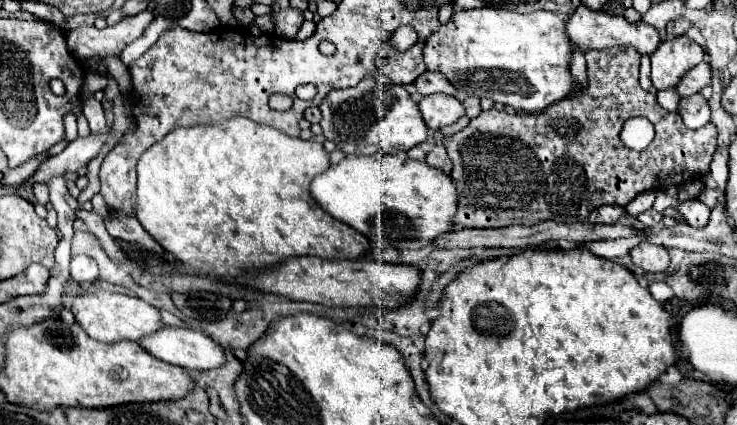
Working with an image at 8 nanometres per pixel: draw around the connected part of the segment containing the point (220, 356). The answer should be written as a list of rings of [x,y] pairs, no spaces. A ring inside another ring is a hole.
[[[165,326],[139,344],[149,350],[149,354],[185,370],[213,370],[227,362],[225,350],[213,338],[189,328]]]

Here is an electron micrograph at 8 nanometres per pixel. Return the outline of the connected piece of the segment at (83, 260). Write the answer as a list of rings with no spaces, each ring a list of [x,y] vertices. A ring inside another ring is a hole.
[[[79,254],[71,260],[71,276],[73,280],[77,280],[79,284],[81,282],[93,282],[97,276],[99,276],[99,270],[97,270],[97,262],[85,254]]]

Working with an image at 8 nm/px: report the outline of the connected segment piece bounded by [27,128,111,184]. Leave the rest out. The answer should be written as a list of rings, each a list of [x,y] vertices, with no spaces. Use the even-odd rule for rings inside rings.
[[[111,128],[101,134],[89,134],[87,138],[77,138],[75,142],[71,142],[61,154],[57,156],[49,156],[35,172],[33,176],[27,178],[29,184],[45,184],[49,182],[53,176],[57,174],[65,174],[65,172],[77,172],[81,166],[85,166],[91,158],[97,156],[97,152],[101,150],[103,142],[109,138]]]

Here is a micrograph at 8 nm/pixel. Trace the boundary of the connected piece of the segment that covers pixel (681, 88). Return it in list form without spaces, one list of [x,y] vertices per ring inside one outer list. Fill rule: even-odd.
[[[701,62],[697,68],[689,70],[681,84],[677,86],[677,92],[681,96],[691,96],[691,94],[697,94],[701,92],[701,88],[705,86],[711,86],[711,66],[707,66],[707,62]]]

